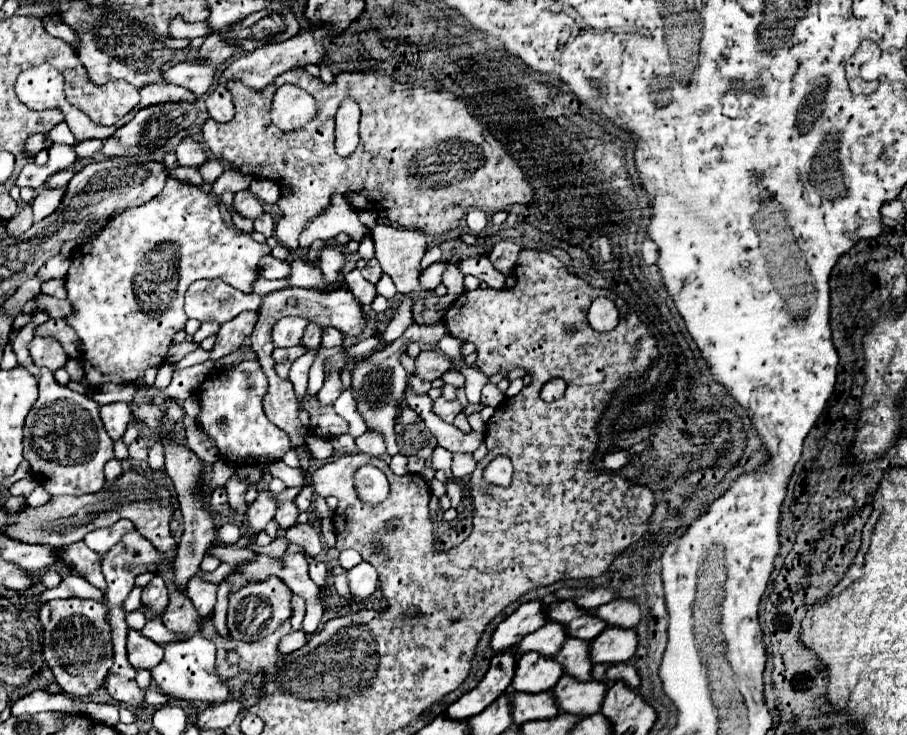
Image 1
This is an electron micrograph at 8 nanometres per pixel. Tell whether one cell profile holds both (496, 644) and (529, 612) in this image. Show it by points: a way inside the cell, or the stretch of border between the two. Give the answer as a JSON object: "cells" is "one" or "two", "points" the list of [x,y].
{"cells":"one","points":[[521,615]]}

